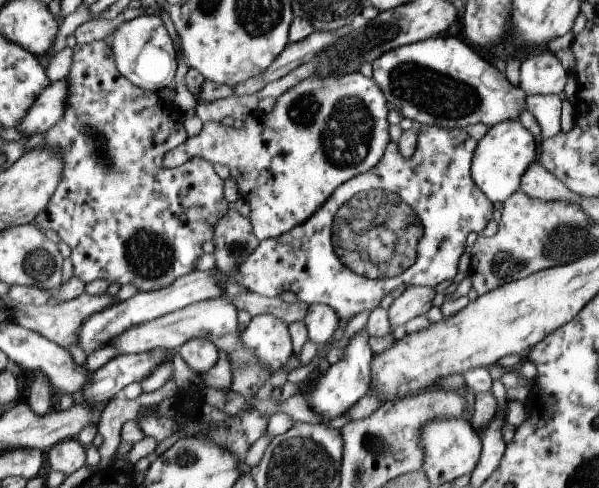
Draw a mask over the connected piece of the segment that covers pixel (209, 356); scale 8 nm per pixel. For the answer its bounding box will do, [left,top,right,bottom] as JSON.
[176,339,218,374]

